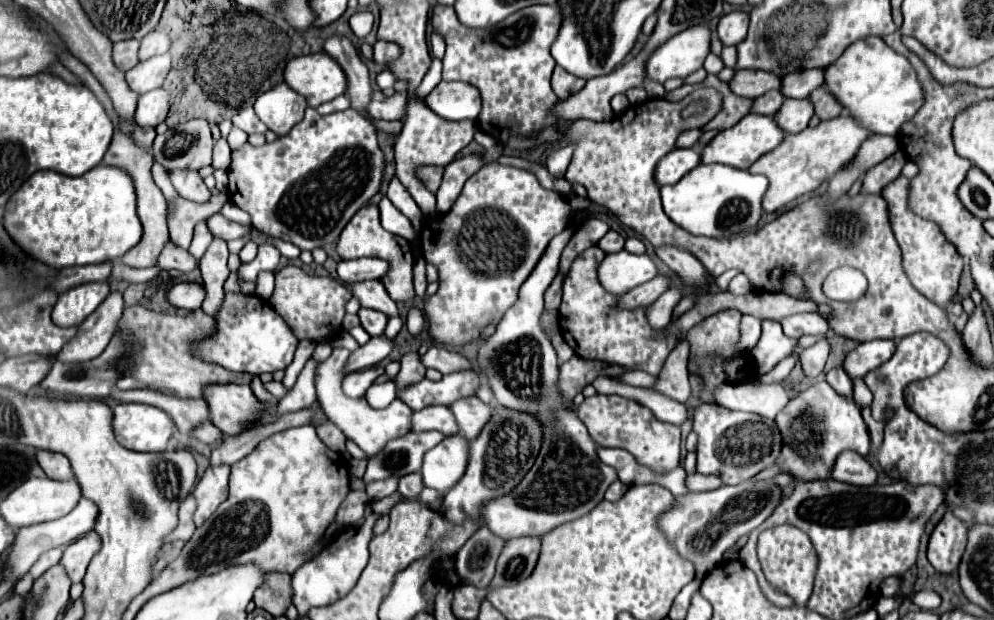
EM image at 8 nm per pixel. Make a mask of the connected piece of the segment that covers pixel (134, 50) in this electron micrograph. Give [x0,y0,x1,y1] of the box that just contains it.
[113,38,141,72]

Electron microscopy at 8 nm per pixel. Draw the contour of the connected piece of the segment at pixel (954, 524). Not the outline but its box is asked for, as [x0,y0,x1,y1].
[927,514,967,574]

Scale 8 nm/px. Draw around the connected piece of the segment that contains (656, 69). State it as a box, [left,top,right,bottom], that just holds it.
[645,26,711,84]

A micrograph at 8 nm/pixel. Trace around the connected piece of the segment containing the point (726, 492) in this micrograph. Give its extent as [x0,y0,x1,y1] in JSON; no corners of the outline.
[659,480,783,578]

